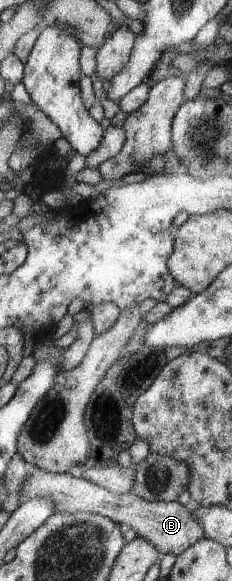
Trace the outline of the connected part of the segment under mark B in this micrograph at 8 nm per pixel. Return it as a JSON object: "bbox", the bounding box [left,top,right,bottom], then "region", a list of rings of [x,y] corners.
{"bbox":[19,469,206,556],"region":[[[35,469],[26,477],[19,496],[21,500],[29,498],[51,498],[55,504],[55,513],[75,514],[88,512],[110,518],[126,528],[132,528],[136,534],[158,547],[161,554],[179,556],[197,540],[206,538],[201,524],[195,520],[193,512],[178,501],[151,502],[139,498],[135,493],[115,494],[90,480],[74,477],[71,474],[51,474],[43,469]]]}

